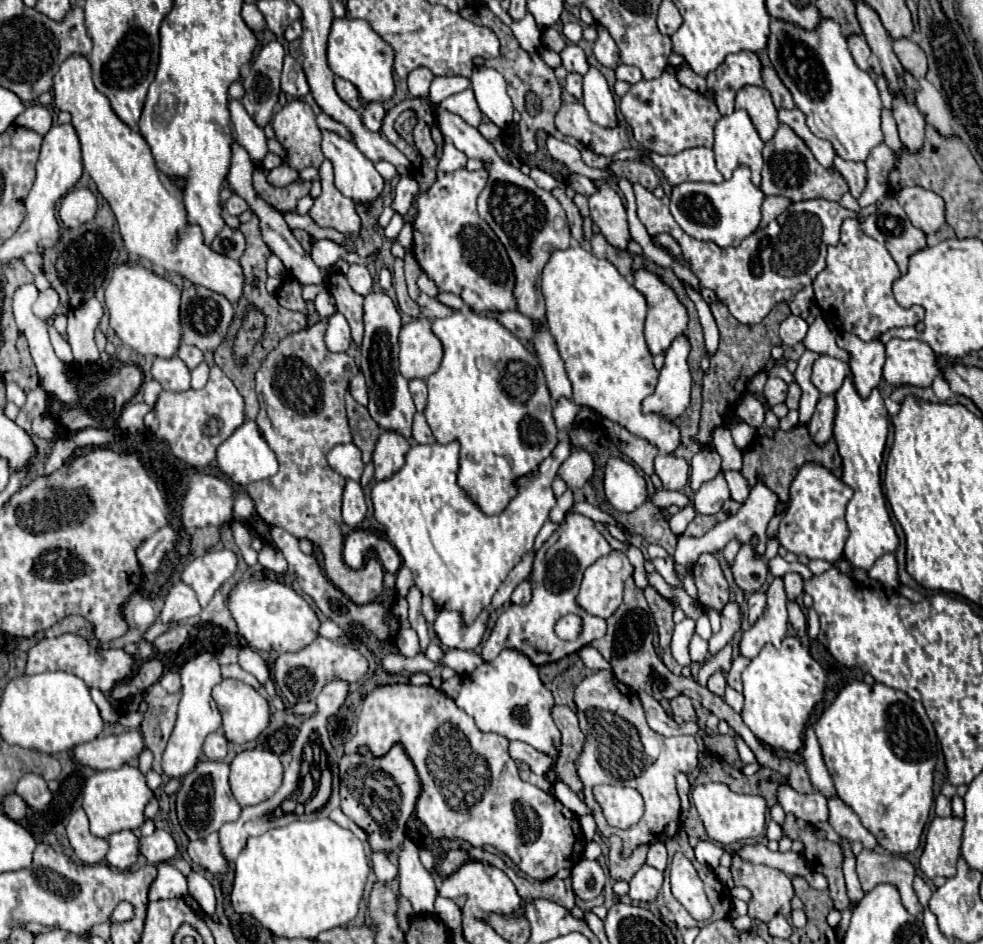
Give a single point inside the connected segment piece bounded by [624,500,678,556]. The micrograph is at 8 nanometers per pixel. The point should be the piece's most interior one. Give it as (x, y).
(647, 521)

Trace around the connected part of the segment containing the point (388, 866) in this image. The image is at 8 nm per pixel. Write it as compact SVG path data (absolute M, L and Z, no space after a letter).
M372 850L370 854L372 854L370 862L372 862L372 870L374 870L376 878L382 880L382 882L392 880L398 872L398 866L394 862L390 862L390 858L386 858L382 850Z

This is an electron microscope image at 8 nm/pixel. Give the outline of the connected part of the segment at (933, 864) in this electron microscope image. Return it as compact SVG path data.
M948 816L932 820L926 834L926 846L920 858L920 868L928 878L934 876L950 878L956 874L962 828L964 828L964 818Z

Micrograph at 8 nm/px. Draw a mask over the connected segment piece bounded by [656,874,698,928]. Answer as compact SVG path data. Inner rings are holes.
M664 874L664 881L658 898L656 898L656 906L662 912L664 918L668 918L670 922L676 922L678 928L688 928L688 926L696 926L698 922L690 916L690 912L672 896L670 892L669 876Z

